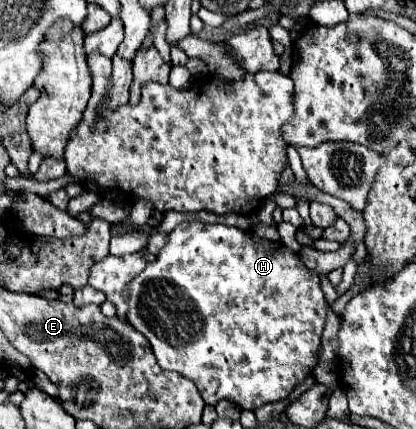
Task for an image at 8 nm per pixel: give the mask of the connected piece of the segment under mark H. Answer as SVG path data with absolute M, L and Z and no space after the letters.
M182 222L168 234L168 244L156 256L156 262L148 262L146 272L138 274L134 282L128 286L128 322L148 338L160 368L182 374L192 380L200 390L206 404L216 406L220 400L230 400L238 404L242 410L256 410L262 404L284 400L296 386L300 386L310 370L316 366L316 356L322 340L322 332L328 318L328 304L324 292L320 288L318 276L310 274L306 266L302 266L296 252L286 248L282 242L270 242L258 236L252 236L240 228L224 226L224 224L204 224L204 222Z

